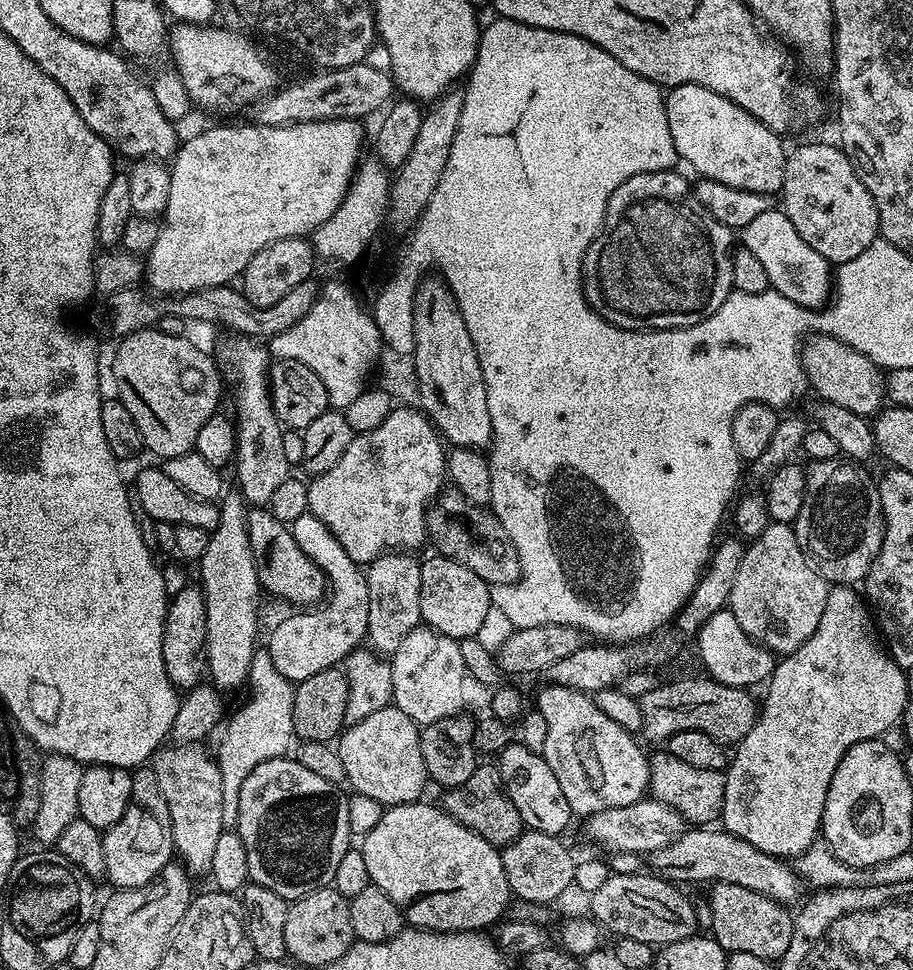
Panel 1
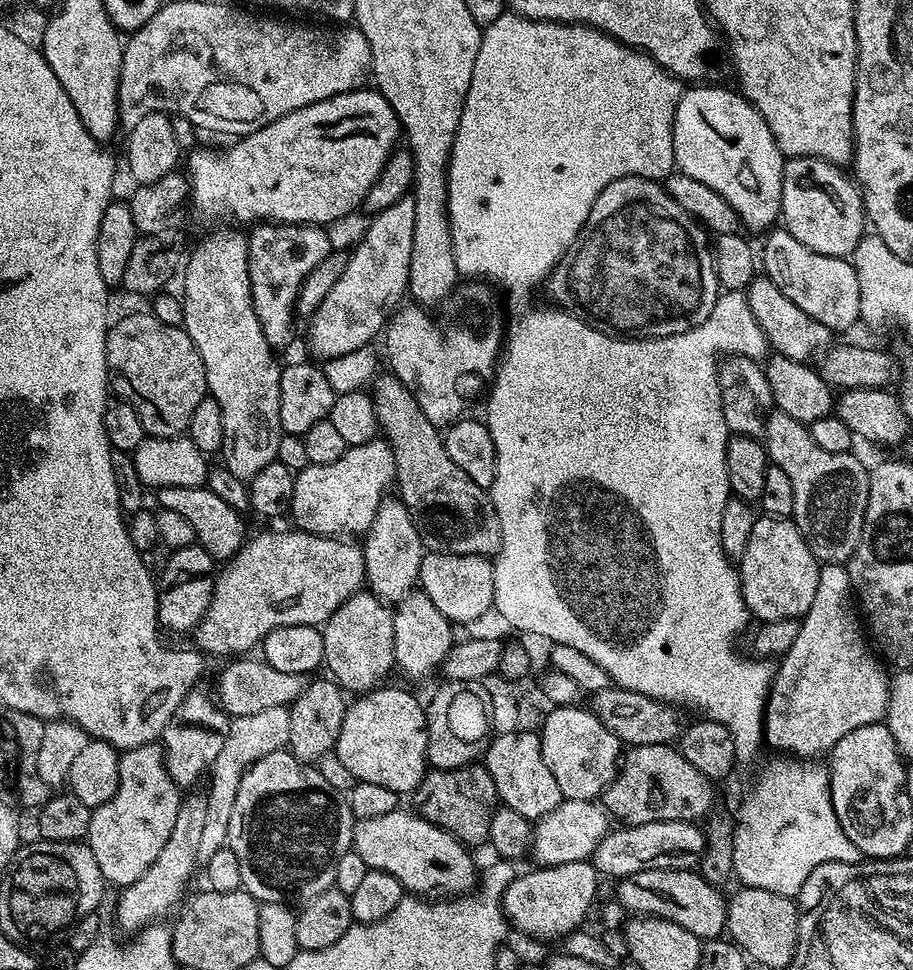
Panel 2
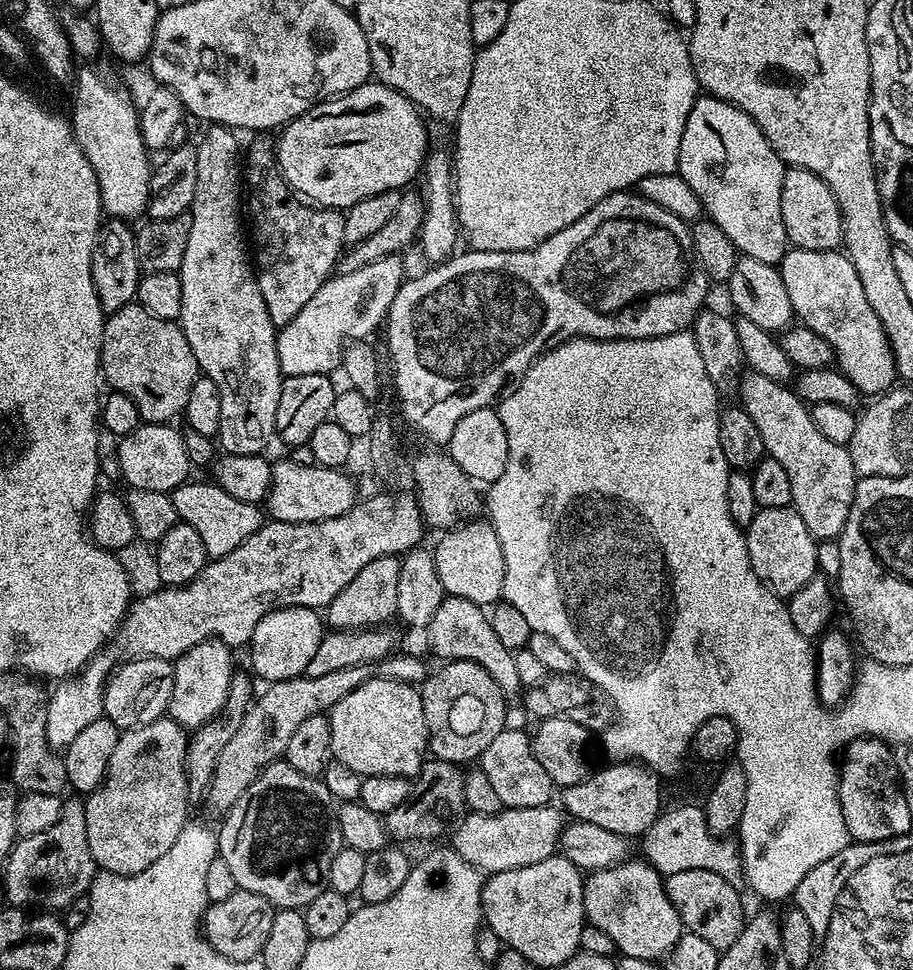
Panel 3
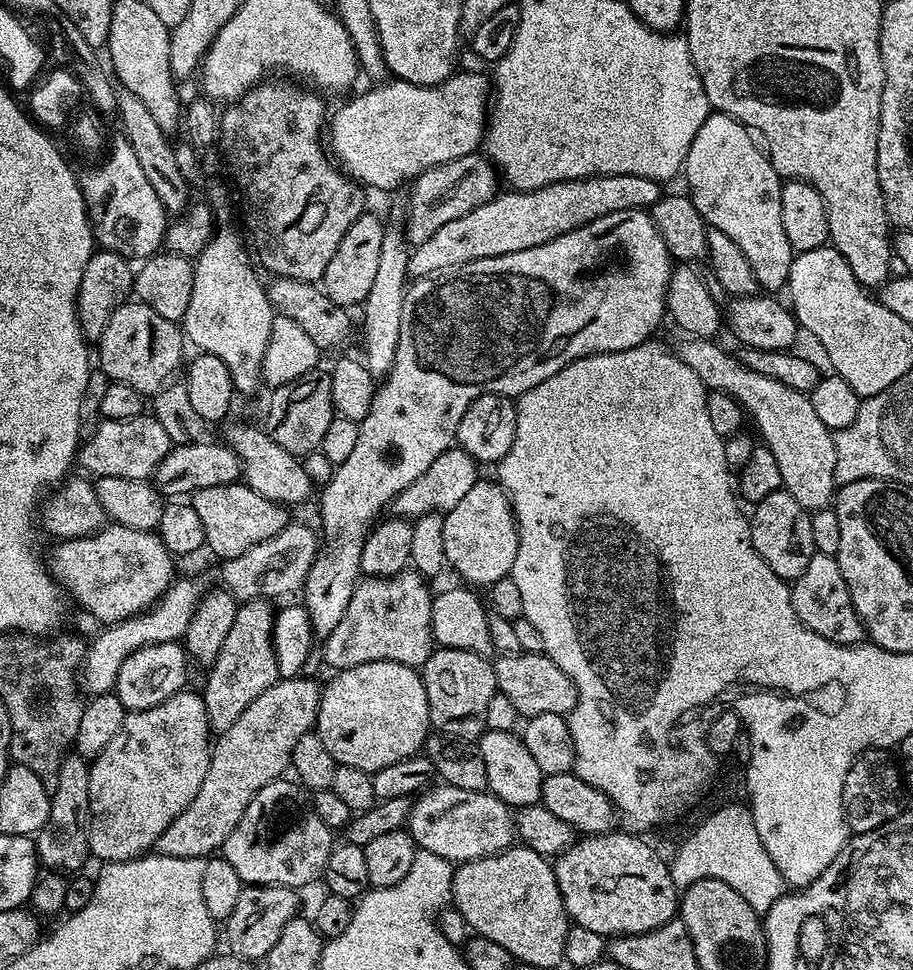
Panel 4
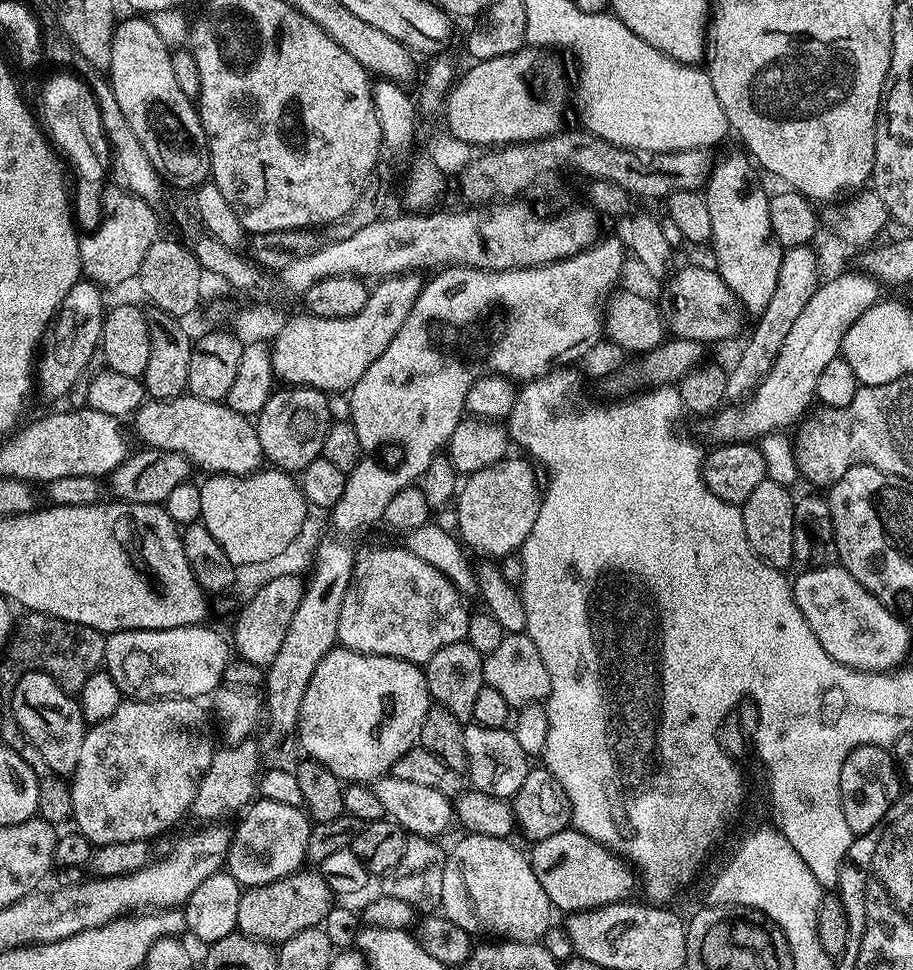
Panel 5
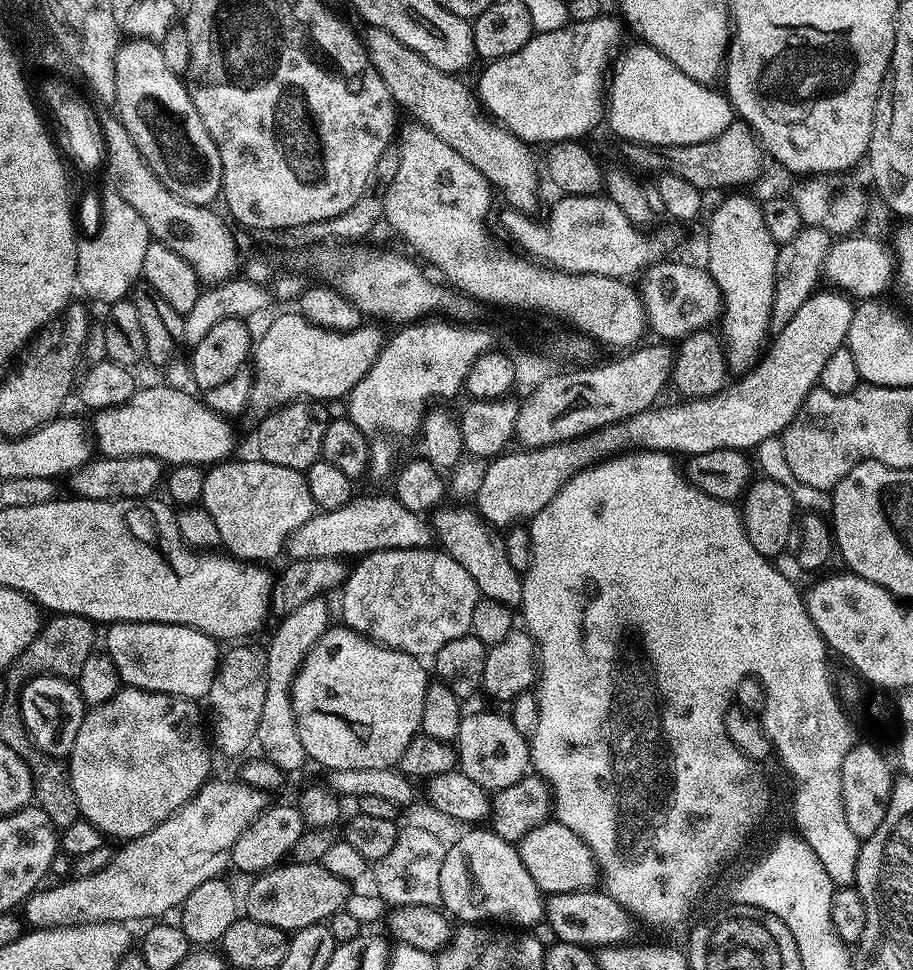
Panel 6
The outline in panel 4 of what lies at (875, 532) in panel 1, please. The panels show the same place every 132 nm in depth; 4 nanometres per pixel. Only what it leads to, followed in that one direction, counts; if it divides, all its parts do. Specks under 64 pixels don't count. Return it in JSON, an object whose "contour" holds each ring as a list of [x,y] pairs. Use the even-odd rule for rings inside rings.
{"contour":[[[702,336],[684,338],[680,348],[678,347],[678,355],[686,362],[686,366],[690,366],[690,370],[694,370],[694,374],[698,374],[698,378],[704,383],[708,392],[725,392],[727,396],[734,397],[736,403],[750,417],[751,423],[752,420],[756,423],[755,431],[758,436],[758,431],[760,431],[759,439],[763,447],[768,448],[770,454],[774,454],[774,458],[778,458],[778,466],[782,470],[782,482],[784,483],[783,491],[790,493],[801,506],[809,510],[829,507],[838,491],[834,478],[836,441],[832,429],[822,426],[822,421],[814,411],[811,399],[805,393],[790,390],[790,386],[782,386],[782,382],[766,378],[766,374],[747,369],[736,360],[731,351],[727,352],[726,349],[719,348],[716,342],[715,339]]]}

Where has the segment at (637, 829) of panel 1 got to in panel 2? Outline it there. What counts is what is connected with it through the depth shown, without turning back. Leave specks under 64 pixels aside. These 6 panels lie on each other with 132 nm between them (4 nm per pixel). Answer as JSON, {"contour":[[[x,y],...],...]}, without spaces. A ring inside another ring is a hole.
{"contour":[[[565,800],[550,814],[535,821],[532,830],[531,859],[536,859],[537,865],[549,868],[562,866],[566,862],[588,860],[592,852],[602,842],[602,838],[610,831],[610,817],[603,803],[596,800]]]}

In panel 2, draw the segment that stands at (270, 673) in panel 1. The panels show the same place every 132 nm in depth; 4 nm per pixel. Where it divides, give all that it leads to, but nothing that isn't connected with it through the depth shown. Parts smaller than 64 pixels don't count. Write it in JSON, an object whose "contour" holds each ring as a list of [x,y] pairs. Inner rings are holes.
{"contour":[[[270,706],[270,710],[261,710],[258,714],[246,714],[234,716],[229,719],[228,733],[222,742],[222,750],[218,750],[218,758],[212,763],[210,781],[212,785],[206,789],[208,805],[206,806],[206,830],[202,830],[202,846],[200,847],[200,860],[207,862],[214,850],[225,847],[228,843],[228,831],[230,830],[230,814],[234,811],[234,798],[238,798],[238,786],[242,778],[248,772],[254,762],[266,758],[266,754],[287,749],[290,738],[290,714],[288,708],[282,706]]]}

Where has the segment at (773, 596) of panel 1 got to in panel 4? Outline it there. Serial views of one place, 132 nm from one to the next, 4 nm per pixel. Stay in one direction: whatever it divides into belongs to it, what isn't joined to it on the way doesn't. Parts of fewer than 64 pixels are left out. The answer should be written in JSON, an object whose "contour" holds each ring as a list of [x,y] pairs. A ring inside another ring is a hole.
{"contour":[[[778,491],[766,494],[751,509],[750,523],[752,525],[752,541],[754,550],[778,574],[780,580],[794,581],[810,566],[810,558],[816,555],[814,534],[810,530],[812,517],[809,509],[804,508],[790,493]]]}

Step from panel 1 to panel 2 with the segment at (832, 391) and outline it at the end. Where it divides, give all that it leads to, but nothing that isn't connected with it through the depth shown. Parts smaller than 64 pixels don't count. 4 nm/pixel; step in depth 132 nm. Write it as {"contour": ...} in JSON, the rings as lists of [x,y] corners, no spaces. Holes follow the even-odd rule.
{"contour":[[[766,274],[757,275],[748,285],[746,295],[750,312],[754,314],[758,326],[762,326],[762,334],[767,338],[768,347],[773,353],[808,362],[812,360],[811,356],[819,357],[833,343],[833,329],[810,318],[806,310],[798,310],[798,306],[794,306],[794,302],[790,302],[790,298],[786,298],[786,294],[782,294],[782,290],[778,290],[778,286],[774,286],[774,282]]]}

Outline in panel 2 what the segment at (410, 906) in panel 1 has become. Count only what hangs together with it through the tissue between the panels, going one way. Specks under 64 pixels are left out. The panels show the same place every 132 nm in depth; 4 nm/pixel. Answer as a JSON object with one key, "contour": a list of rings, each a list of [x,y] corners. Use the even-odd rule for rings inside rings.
{"contour":[[[397,810],[390,814],[382,814],[378,818],[356,820],[352,825],[351,851],[357,852],[369,869],[382,870],[398,878],[405,893],[417,898],[447,900],[465,895],[478,880],[478,867],[476,868],[475,862],[472,861],[473,853],[459,840],[455,840],[449,832],[426,822],[421,816],[417,816],[415,811],[404,811]]]}

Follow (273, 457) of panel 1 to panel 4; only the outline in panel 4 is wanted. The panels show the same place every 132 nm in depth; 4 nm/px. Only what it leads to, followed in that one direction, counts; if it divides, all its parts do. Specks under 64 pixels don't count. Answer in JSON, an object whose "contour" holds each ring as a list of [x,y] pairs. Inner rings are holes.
{"contour":[[[217,227],[212,239],[194,260],[193,290],[190,304],[182,319],[182,331],[187,343],[200,352],[214,354],[226,362],[230,370],[233,389],[244,396],[252,396],[260,388],[260,367],[264,364],[264,355],[268,352],[268,343],[272,340],[272,316],[274,309],[268,301],[265,285],[260,285],[252,264],[248,261],[248,252],[240,241],[240,236],[232,228]]]}

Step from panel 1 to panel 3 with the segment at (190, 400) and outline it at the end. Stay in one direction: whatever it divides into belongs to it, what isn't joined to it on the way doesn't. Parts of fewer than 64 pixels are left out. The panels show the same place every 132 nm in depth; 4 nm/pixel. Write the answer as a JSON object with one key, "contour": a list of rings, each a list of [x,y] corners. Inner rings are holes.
{"contour":[[[139,302],[122,306],[122,310],[111,313],[105,319],[100,371],[111,391],[126,394],[126,398],[130,398],[130,402],[138,406],[138,414],[145,424],[167,424],[175,421],[175,416],[179,417],[183,413],[190,398],[190,386],[194,386],[196,377],[201,375],[198,362],[194,358],[194,350],[190,350],[190,342],[186,342],[186,334],[179,323],[155,317]]]}

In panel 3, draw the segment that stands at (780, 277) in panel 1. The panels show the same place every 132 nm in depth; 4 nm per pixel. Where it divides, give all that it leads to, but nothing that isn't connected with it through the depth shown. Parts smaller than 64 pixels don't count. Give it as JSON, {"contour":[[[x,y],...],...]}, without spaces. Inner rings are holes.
{"contour":[[[792,248],[780,259],[778,267],[782,274],[782,282],[786,282],[786,294],[790,294],[792,311],[798,317],[799,323],[814,330],[814,334],[822,334],[822,338],[830,342],[835,363],[844,376],[850,378],[850,382],[854,382],[854,386],[865,397],[875,398],[889,391],[897,379],[892,347],[886,338],[882,322],[878,322],[878,314],[874,314],[870,302],[866,302],[866,294],[862,294],[862,282],[858,282],[858,274],[848,261],[847,255],[840,250],[819,252]]]}

